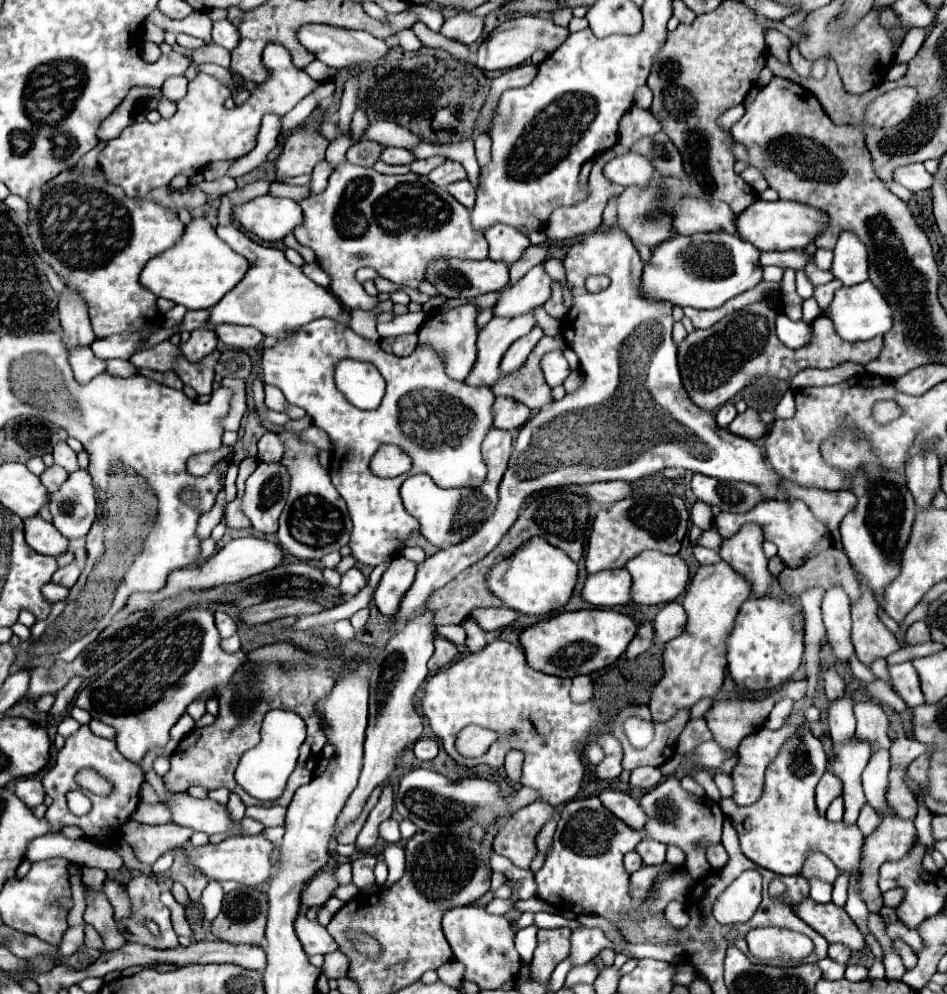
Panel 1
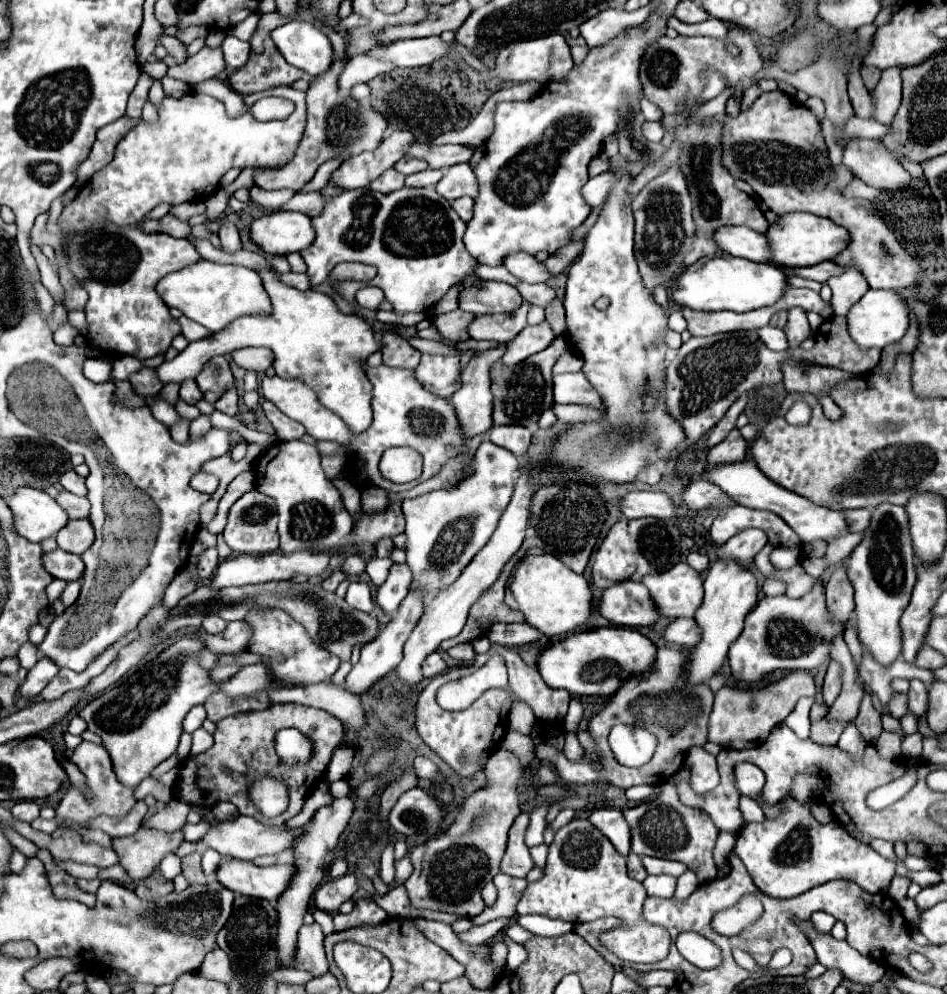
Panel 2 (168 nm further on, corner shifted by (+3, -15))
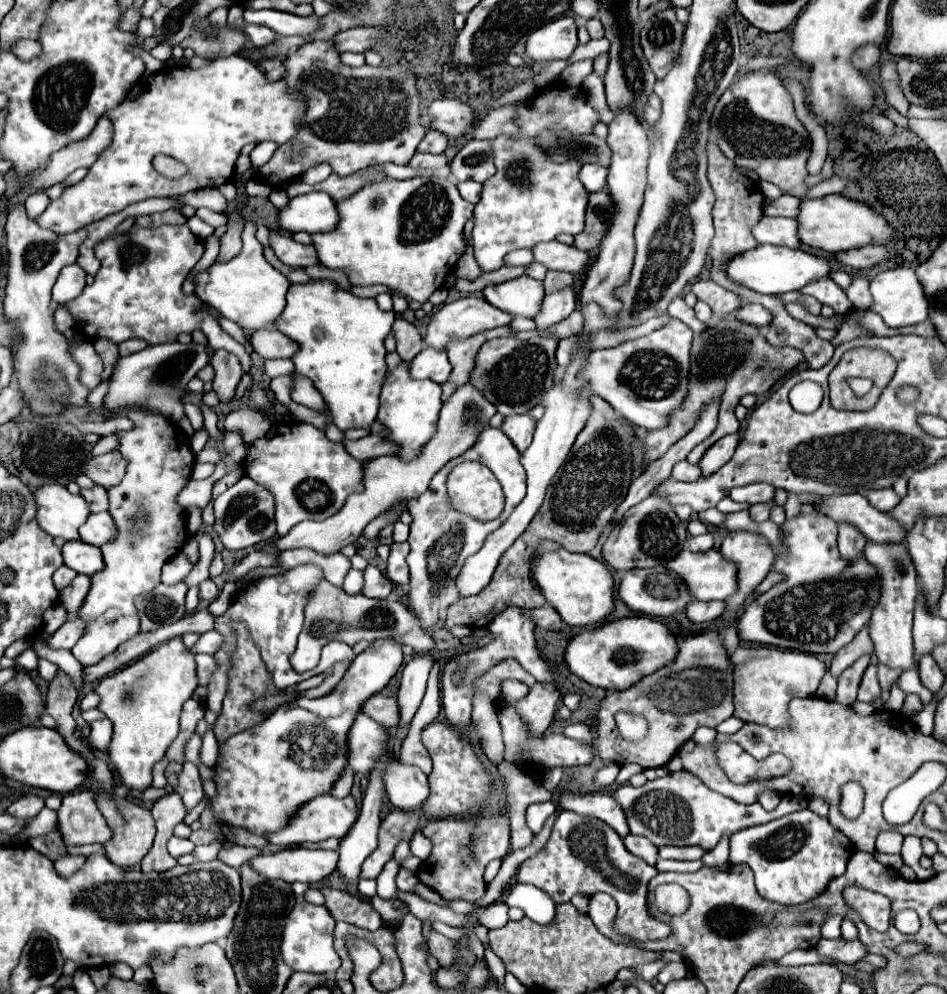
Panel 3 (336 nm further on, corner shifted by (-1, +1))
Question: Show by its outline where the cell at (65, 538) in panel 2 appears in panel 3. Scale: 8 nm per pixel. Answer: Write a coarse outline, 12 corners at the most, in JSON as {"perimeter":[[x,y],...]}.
{"perimeter":[[109,512],[91,514],[79,528],[81,540],[103,546],[117,536]]}

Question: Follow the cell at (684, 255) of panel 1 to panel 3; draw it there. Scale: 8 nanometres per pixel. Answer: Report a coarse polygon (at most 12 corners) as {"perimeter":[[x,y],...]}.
{"perimeter":[[761,244],[727,264],[761,294],[829,278],[827,258]]}

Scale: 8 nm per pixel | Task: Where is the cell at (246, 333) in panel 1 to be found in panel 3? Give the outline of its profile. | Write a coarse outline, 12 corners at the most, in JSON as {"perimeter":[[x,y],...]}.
{"perimeter":[[275,328],[257,330],[251,346],[263,358],[291,358],[299,348]]}

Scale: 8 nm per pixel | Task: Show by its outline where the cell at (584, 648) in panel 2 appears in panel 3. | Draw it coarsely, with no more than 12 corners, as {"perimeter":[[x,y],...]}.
{"perimeter":[[631,616],[569,642],[573,674],[627,690],[679,652],[665,624]]}

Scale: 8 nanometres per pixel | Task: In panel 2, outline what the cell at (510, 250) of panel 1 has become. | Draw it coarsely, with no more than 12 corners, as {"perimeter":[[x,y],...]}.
{"perimeter":[[515,252],[503,266],[521,282],[547,282],[551,274],[531,254]]}

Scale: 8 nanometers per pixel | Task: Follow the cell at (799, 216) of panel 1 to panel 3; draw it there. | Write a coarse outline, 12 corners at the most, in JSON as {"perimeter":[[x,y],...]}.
{"perimeter":[[841,194],[803,200],[799,236],[825,252],[893,242],[889,222]]}

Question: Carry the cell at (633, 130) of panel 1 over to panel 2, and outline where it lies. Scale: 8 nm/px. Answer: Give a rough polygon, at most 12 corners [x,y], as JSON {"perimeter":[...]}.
{"perimeter":[[645,122],[643,136],[649,142],[661,142],[663,126],[659,122]]}

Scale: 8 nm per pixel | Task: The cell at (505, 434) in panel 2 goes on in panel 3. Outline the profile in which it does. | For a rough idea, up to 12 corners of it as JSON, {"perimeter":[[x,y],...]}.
{"perimeter":[[529,414],[507,416],[501,430],[525,452],[535,434]]}

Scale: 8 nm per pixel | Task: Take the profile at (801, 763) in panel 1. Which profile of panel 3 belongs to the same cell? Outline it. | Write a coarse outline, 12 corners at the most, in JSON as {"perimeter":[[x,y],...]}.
{"perimeter":[[811,810],[733,834],[765,900],[809,902],[853,844]]}

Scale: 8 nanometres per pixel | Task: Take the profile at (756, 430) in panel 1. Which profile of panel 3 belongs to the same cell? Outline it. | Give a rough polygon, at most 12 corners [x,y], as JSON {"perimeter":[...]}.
{"perimeter":[[729,434],[705,452],[699,468],[711,476],[731,460],[739,434]]}

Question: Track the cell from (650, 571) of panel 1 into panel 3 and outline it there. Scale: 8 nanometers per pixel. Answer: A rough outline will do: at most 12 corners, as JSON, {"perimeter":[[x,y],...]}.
{"perimeter":[[715,548],[683,550],[667,568],[697,600],[737,592],[735,564]]}

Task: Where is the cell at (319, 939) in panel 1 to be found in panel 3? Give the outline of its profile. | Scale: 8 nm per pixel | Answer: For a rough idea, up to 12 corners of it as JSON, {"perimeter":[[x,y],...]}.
{"perimeter":[[299,902],[283,928],[293,972],[335,972],[335,918]]}

